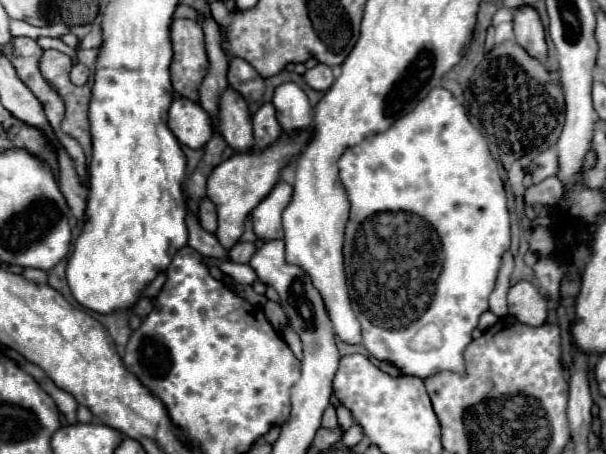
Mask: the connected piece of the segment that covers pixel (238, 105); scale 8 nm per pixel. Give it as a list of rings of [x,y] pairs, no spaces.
[[[233,89],[223,93],[219,119],[219,133],[235,153],[251,153],[255,149],[249,107],[245,99]]]

